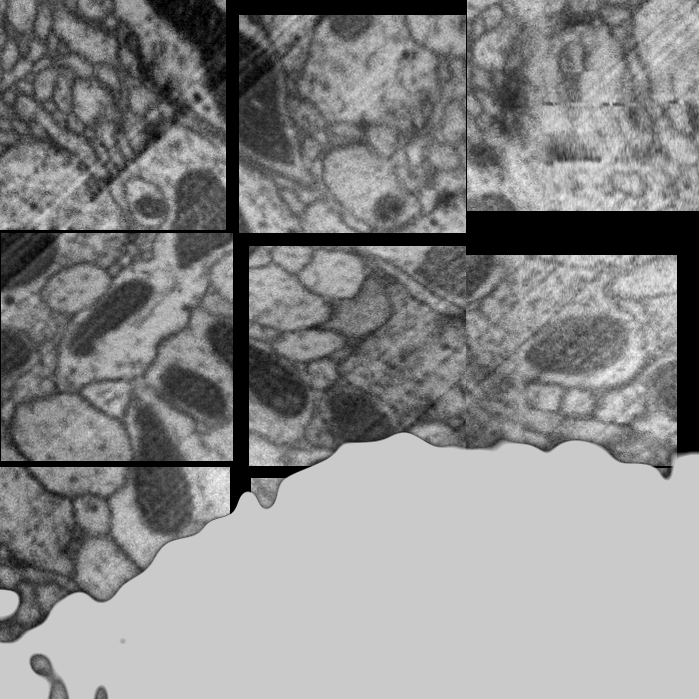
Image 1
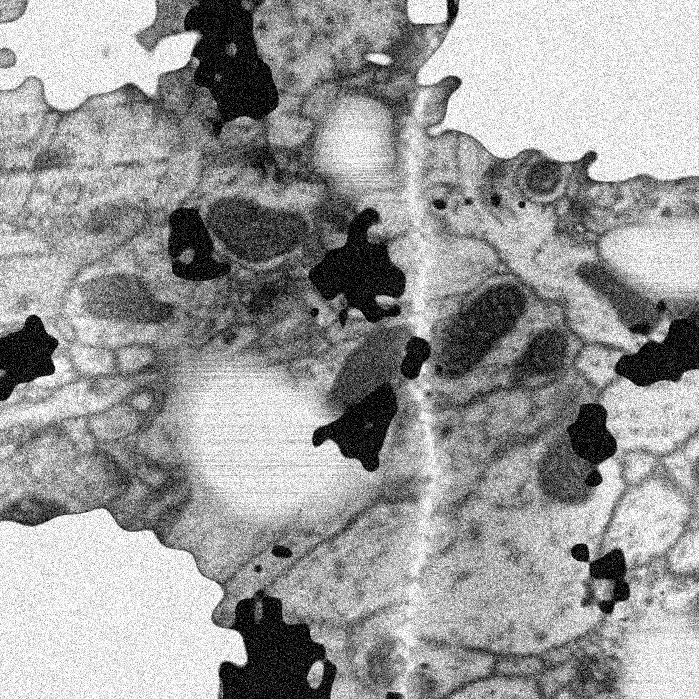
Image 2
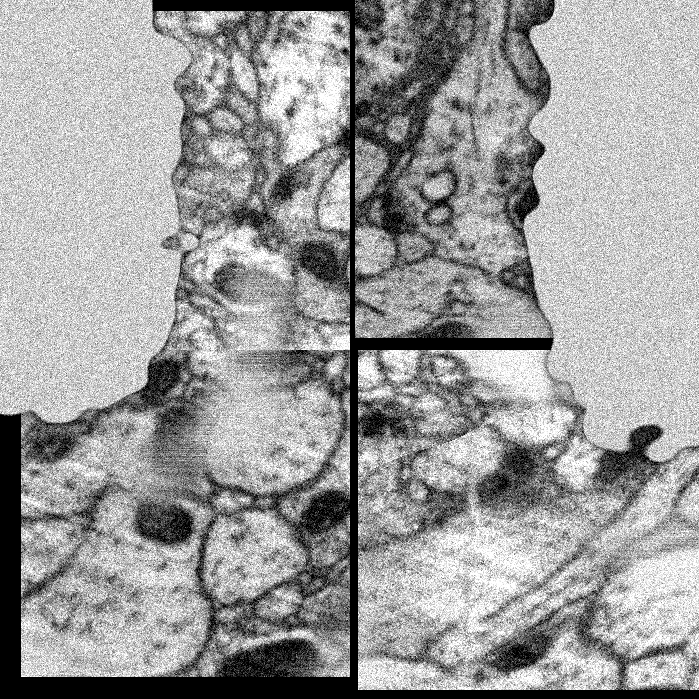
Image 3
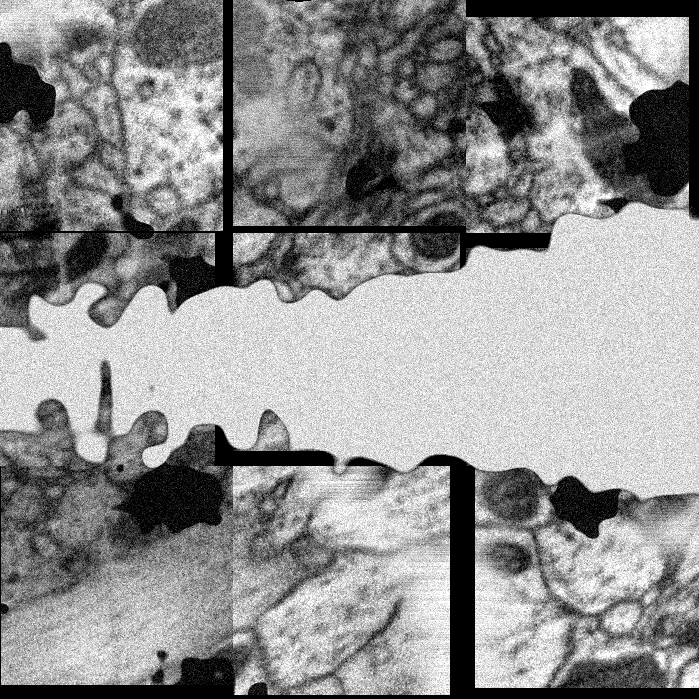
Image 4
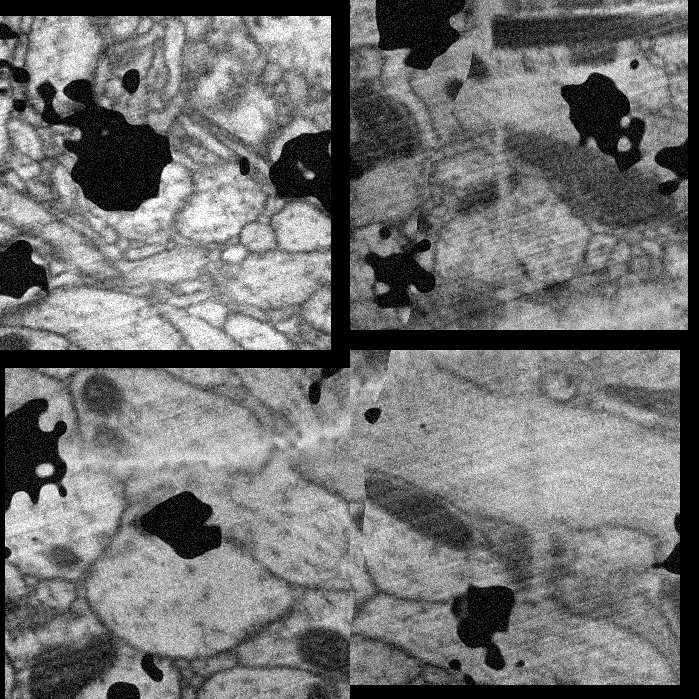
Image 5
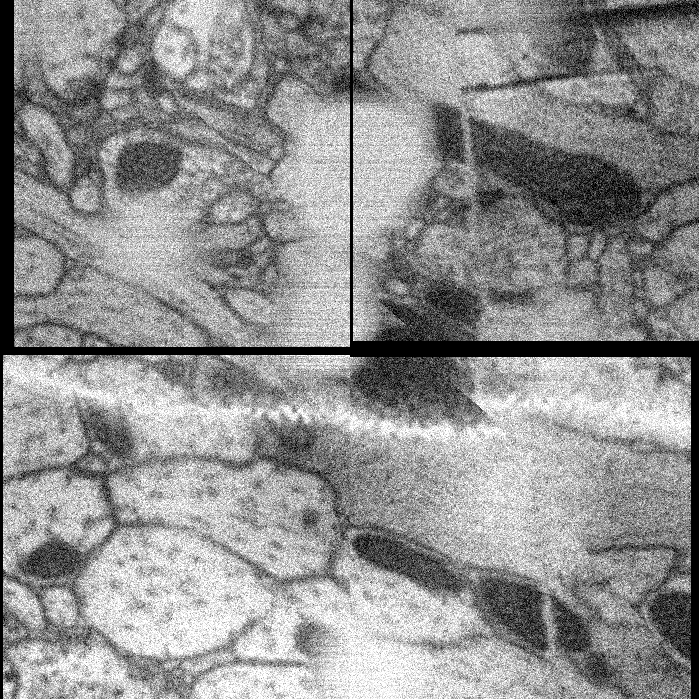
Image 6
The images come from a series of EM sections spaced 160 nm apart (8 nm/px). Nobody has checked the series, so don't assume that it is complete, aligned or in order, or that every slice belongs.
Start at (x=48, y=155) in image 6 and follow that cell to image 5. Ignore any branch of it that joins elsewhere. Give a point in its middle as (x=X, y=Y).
(x=24, y=137)

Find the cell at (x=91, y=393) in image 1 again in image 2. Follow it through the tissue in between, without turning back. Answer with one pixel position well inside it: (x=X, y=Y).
(x=601, y=366)

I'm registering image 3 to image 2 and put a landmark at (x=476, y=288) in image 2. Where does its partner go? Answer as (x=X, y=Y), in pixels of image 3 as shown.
(x=425, y=326)

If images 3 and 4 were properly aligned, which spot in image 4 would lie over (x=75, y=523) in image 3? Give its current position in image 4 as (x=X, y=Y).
(x=383, y=567)

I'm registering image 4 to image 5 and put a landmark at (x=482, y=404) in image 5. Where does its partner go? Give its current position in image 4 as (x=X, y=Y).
(x=154, y=570)

